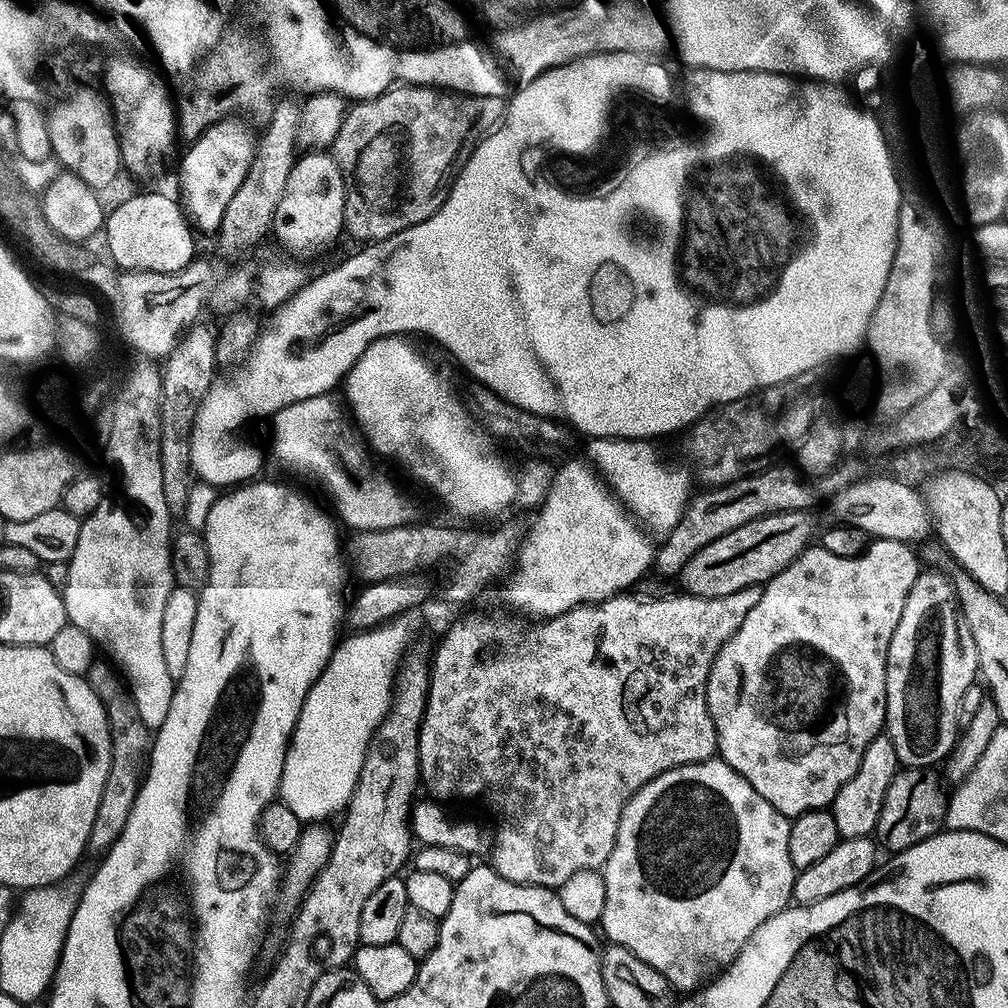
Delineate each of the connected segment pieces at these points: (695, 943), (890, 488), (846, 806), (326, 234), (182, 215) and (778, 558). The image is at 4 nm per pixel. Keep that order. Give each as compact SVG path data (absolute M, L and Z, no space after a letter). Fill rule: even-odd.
M713 758L703 760L697 764L687 764L666 770L658 774L646 786L642 786L626 802L622 810L622 818L618 822L618 834L614 842L614 850L603 866L602 875L606 886L606 906L602 910L598 921L599 927L604 927L604 932L611 943L626 946L630 954L638 954L646 966L654 966L662 978L672 983L673 989L681 993L691 994L704 987L713 978L720 975L724 969L729 968L736 960L738 953L746 946L748 939L762 926L762 922L769 920L774 914L783 912L789 907L792 900L792 886L796 881L798 869L790 862L790 826L792 820L782 815L742 774L738 774L724 760Z
M891 474L868 476L847 484L842 491L831 497L830 514L836 524L860 529L867 537L882 540L902 541L914 544L931 529L931 517L924 504L923 495L916 492L911 483L898 480Z
M887 734L876 736L866 746L854 778L850 778L850 782L846 782L846 786L842 786L842 790L838 790L838 794L832 799L830 811L841 838L862 838L875 833L886 790L890 790L890 782L896 777L897 771L898 761L890 738Z
M310 150L297 159L278 210L274 210L271 235L283 251L296 258L324 252L344 232L344 207L348 186L339 159L324 150Z
M144 192L124 200L107 213L102 225L108 235L108 252L120 270L137 272L177 272L197 255L192 241L193 225L185 209L160 192ZM177 204L177 205L176 205Z
M807 511L775 512L772 516L763 516L722 538L714 538L710 546L702 546L682 566L678 581L685 593L702 598L722 598L722 594L734 594L734 590L746 590L763 586L774 579L787 564L809 547L812 536L812 520Z

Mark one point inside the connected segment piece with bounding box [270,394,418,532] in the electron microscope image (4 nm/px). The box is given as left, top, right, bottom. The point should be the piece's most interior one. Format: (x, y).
(311, 435)

